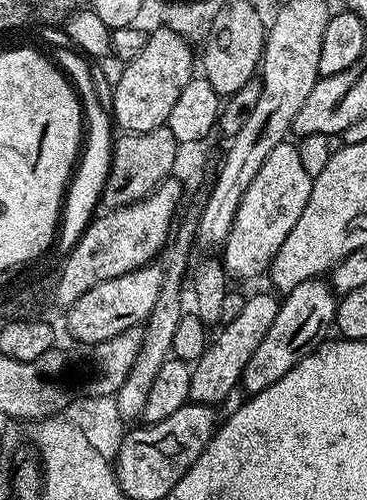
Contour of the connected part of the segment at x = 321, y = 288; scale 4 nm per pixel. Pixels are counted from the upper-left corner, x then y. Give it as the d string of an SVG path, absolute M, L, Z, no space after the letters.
M323 278L302 281L298 289L287 292L278 309L278 317L274 317L274 325L270 325L266 337L262 337L258 349L254 351L254 357L250 357L246 363L240 378L242 387L248 393L255 393L274 385L278 377L286 377L286 373L290 373L290 369L294 369L302 357L306 357L329 338L336 322L337 302L333 288Z

